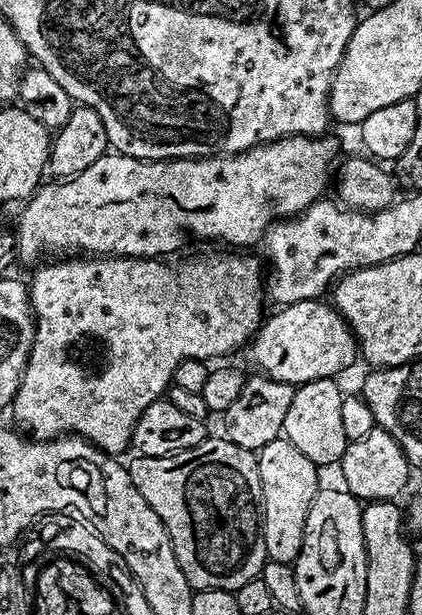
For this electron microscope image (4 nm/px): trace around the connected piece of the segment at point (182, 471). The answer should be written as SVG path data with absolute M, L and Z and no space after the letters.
M206 438L199 446L191 446L191 450L179 454L163 458L134 455L132 459L127 464L131 482L135 490L143 494L147 506L159 514L159 522L163 522L171 538L179 570L183 570L190 588L199 592L223 590L235 594L239 586L260 577L267 557L261 533L261 479L254 453L224 438Z

